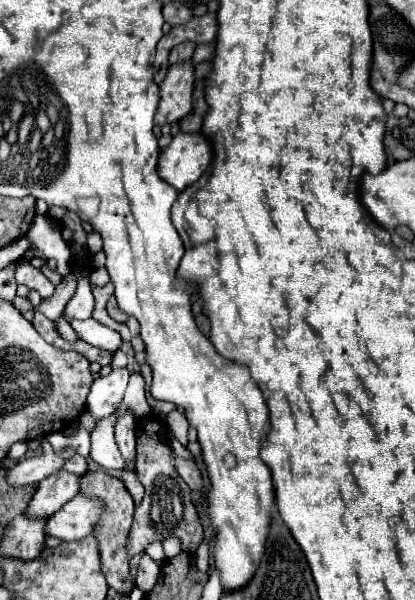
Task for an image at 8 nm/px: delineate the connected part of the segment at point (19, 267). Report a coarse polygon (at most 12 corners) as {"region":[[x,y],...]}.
{"region":[[26,258],[16,264],[18,284],[36,290],[46,300],[54,284]]}

